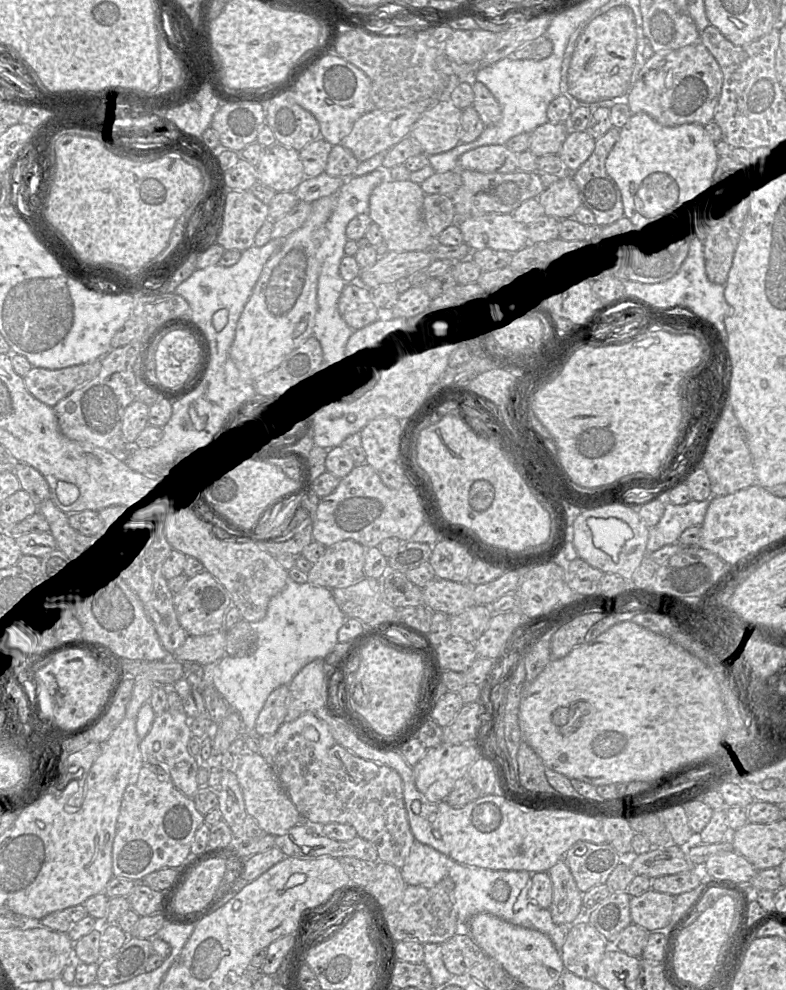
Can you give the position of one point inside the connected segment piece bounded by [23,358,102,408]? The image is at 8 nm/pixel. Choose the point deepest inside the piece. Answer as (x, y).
(49, 386)

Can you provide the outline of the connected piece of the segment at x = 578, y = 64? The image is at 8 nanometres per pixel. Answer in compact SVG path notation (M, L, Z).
M615 6L604 13L598 13L597 10L591 16L591 18L582 23L580 27L569 38L569 41L567 43L564 52L564 59L562 61L561 76L566 76L565 82L567 83L567 72L568 72L568 91L573 95L576 101L579 101L580 103L597 104L605 100L610 100L615 97L619 97L626 93L627 87L631 79L632 71L634 69L636 53L637 53L637 28L632 10L628 6Z

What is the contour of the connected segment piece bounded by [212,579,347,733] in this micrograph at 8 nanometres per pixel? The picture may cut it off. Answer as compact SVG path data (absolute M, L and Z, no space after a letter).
M289 579L284 589L270 600L265 617L251 623L257 634L254 653L244 657L225 655L212 670L212 684L240 715L242 733L254 733L257 717L272 691L288 685L308 663L325 659L338 643L338 631L346 619L331 589Z

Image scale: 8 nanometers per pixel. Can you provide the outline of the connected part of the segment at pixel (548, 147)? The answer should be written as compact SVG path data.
M546 122L536 127L529 138L528 150L536 157L557 154L569 133L567 123Z

